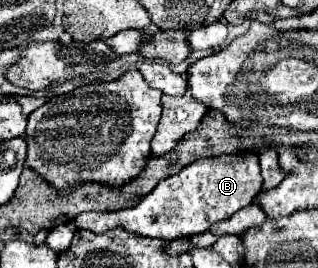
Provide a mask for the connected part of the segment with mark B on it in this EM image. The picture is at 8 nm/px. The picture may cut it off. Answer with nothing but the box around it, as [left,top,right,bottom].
[74,151,262,241]

